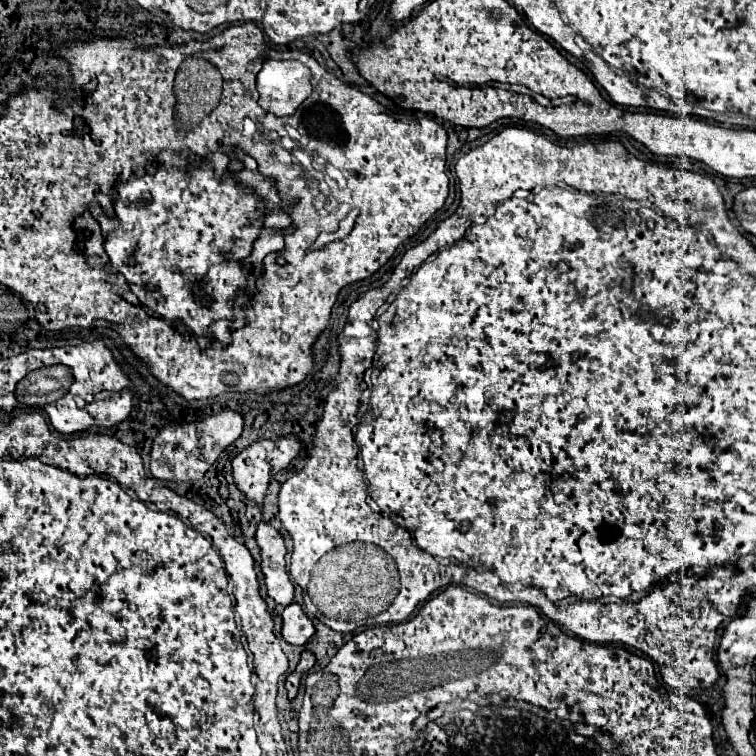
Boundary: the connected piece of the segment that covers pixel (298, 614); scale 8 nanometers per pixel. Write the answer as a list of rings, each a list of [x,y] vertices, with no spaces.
[[[295,602],[283,610],[281,618],[283,618],[281,636],[285,638],[285,642],[289,642],[293,646],[305,646],[311,640],[311,636],[315,634],[313,622],[305,616],[301,606]]]

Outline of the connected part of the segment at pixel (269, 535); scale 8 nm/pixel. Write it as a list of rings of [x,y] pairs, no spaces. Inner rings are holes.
[[[261,522],[257,526],[255,540],[257,540],[259,552],[261,552],[261,572],[263,572],[267,594],[279,606],[289,606],[293,602],[293,584],[289,580],[289,574],[285,572],[283,538],[271,524]]]

